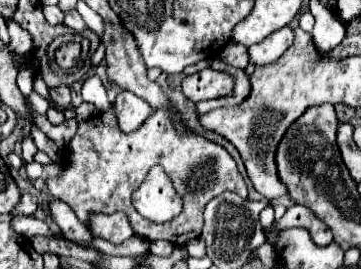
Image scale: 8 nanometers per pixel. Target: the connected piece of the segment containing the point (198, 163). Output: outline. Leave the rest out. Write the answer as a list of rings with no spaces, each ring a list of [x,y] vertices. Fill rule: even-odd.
[[[110,105],[104,113],[98,113],[80,123],[78,133],[70,141],[70,151],[66,149],[66,159],[68,169],[64,169],[58,179],[48,179],[46,185],[54,197],[66,201],[72,207],[72,211],[84,225],[88,225],[88,215],[92,211],[122,211],[128,219],[134,219],[134,233],[138,237],[144,237],[148,241],[164,239],[178,247],[184,247],[190,239],[200,237],[204,225],[202,211],[212,197],[224,191],[234,191],[242,197],[248,195],[246,183],[232,155],[222,145],[208,141],[186,125],[182,133],[178,133],[168,109],[154,111],[140,129],[124,133],[118,125],[114,105]],[[154,165],[162,165],[168,177],[176,177],[176,193],[184,201],[182,213],[172,221],[160,225],[144,219],[132,205],[132,193],[142,185]]]

